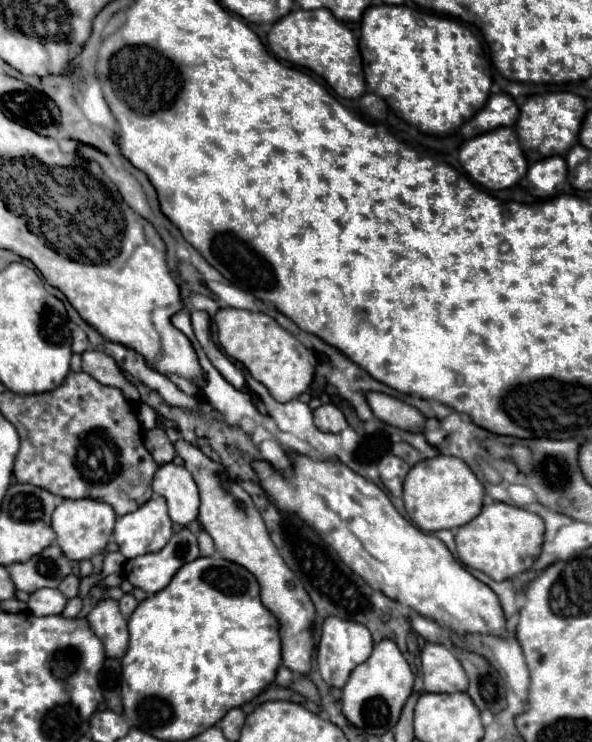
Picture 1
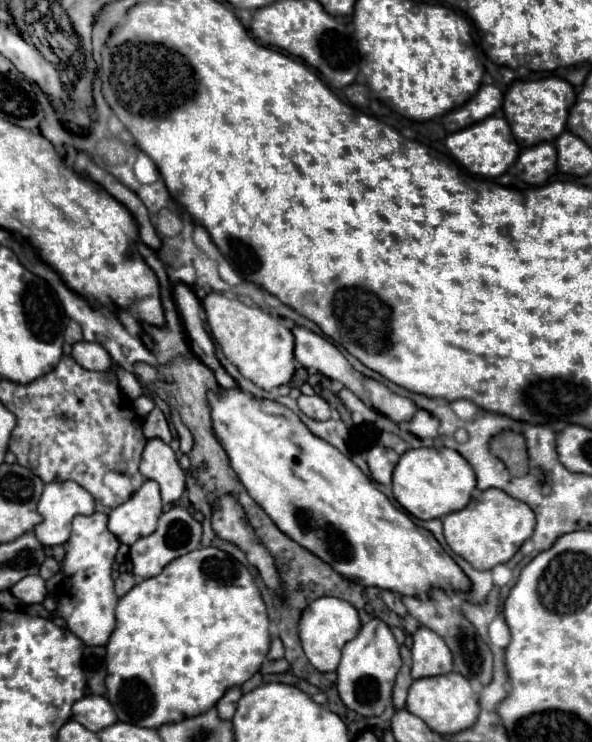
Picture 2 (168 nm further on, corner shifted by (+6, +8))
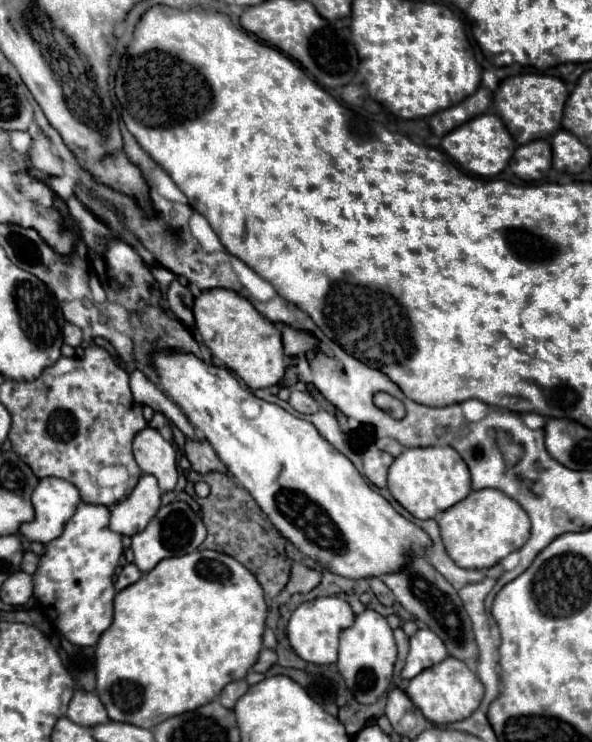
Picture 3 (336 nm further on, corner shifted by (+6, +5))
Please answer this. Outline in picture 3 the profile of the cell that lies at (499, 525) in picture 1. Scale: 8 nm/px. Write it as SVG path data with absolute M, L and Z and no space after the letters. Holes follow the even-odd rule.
M498 489L472 491L464 501L444 511L438 525L448 555L464 569L490 569L512 551L518 551L530 537L528 513Z

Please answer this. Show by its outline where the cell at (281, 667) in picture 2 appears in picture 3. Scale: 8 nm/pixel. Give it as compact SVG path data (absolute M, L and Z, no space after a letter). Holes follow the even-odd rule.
M264 649L264 651L260 653L256 665L254 665L254 671L258 671L258 673L266 673L272 665L276 665L276 651L272 651L272 649Z

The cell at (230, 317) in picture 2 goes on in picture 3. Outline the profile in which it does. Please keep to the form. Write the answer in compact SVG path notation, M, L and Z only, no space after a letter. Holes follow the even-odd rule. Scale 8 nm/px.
M228 289L204 291L194 301L196 329L214 355L214 361L232 369L252 391L278 385L286 371L282 333L278 327L262 317L254 305Z

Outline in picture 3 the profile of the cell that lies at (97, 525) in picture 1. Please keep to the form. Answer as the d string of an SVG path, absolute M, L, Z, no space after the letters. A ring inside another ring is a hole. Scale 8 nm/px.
M42 479L32 495L36 519L24 523L20 533L28 541L46 545L62 535L64 523L70 521L80 503L80 493L72 483L66 483L64 479Z

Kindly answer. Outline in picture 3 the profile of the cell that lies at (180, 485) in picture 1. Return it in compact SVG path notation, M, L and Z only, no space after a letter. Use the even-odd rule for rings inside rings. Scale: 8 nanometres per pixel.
M146 427L134 439L134 457L142 473L154 475L162 493L168 493L176 487L178 471L176 471L176 451L172 443L164 441L158 431Z

